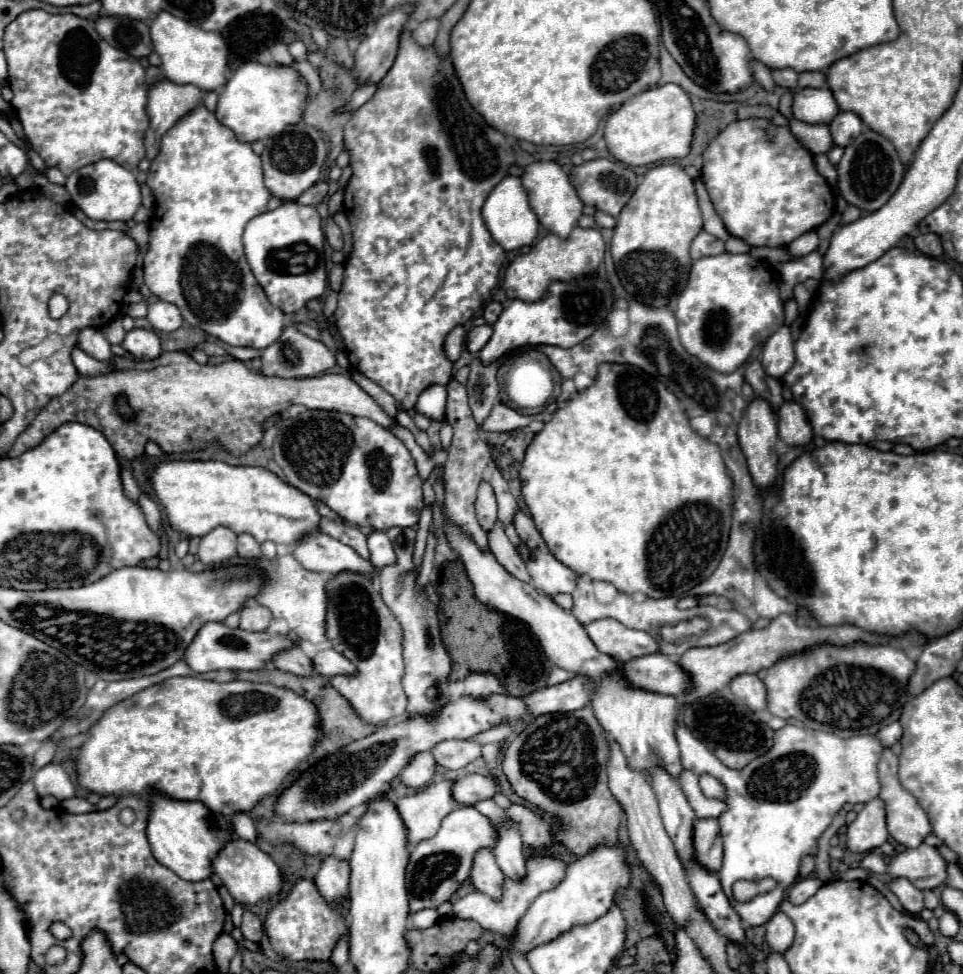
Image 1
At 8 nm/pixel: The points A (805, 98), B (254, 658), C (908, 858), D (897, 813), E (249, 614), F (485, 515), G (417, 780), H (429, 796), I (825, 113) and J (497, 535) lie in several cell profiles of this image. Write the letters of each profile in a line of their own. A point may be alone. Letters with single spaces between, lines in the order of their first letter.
A I
B
C
D
E
F
G
H
J

